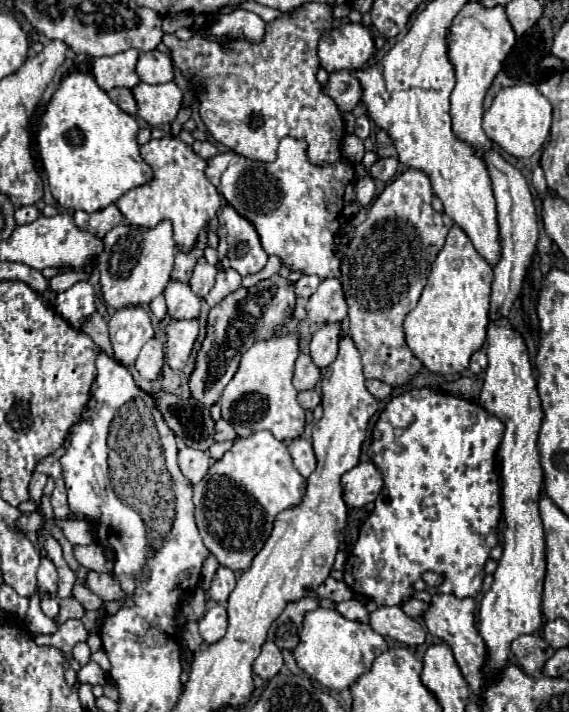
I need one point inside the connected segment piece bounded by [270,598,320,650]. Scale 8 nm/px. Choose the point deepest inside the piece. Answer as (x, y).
(284, 633)

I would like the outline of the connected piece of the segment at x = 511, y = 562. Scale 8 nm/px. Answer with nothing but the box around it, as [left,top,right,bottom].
[478,318,546,678]

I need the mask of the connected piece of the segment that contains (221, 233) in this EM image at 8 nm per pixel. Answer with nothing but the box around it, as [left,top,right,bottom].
[218,204,268,276]

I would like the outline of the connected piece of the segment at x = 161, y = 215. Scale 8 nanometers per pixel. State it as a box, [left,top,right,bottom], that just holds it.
[118,136,220,252]

